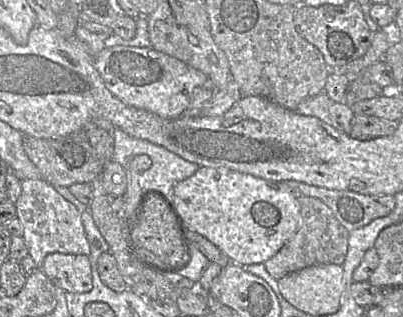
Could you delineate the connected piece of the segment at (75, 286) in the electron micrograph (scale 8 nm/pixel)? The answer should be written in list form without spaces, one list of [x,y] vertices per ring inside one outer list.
[[[51,253],[41,269],[56,288],[66,292],[85,293],[92,289],[91,262],[87,255]]]

